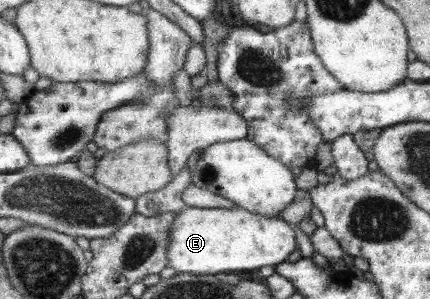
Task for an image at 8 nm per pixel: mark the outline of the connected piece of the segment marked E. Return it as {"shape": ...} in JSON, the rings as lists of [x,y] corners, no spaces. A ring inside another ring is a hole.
{"shape":[[[185,207],[173,219],[166,255],[169,267],[178,273],[257,272],[264,266],[285,263],[297,245],[289,222],[281,217],[269,218],[241,208]]]}

